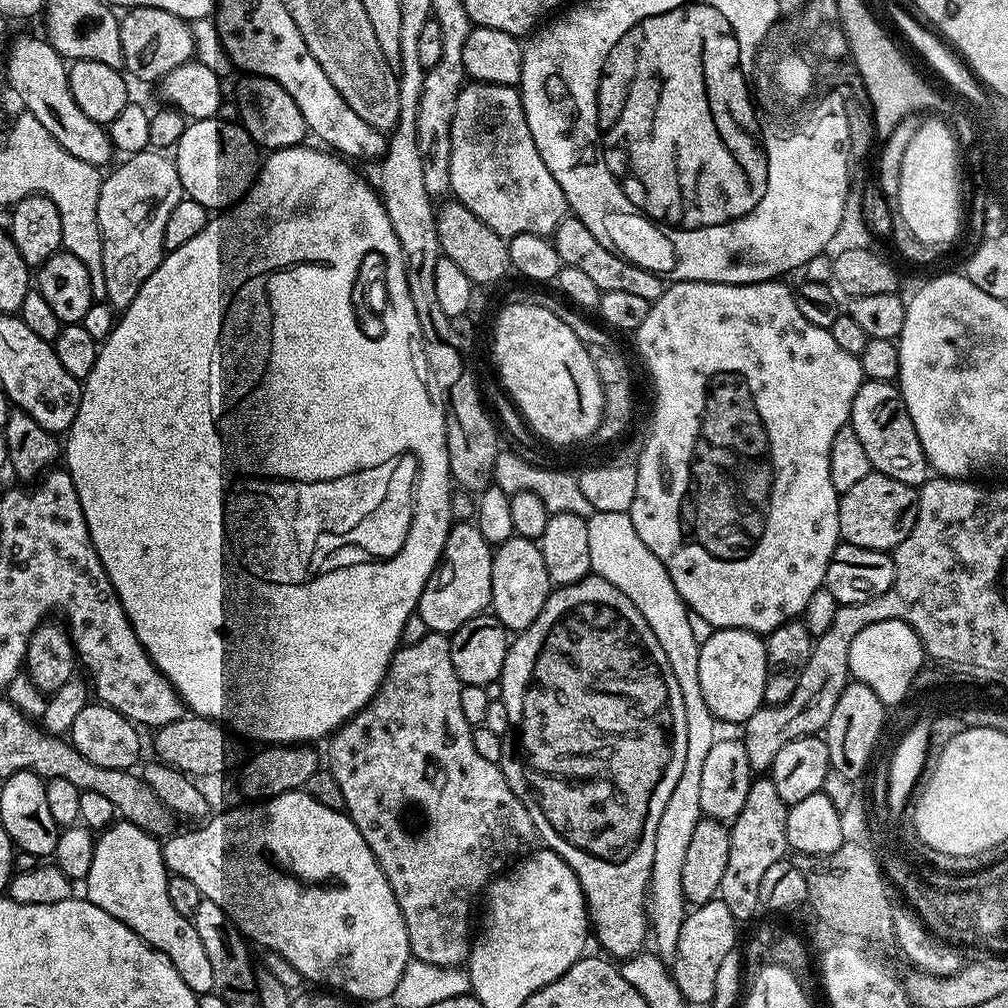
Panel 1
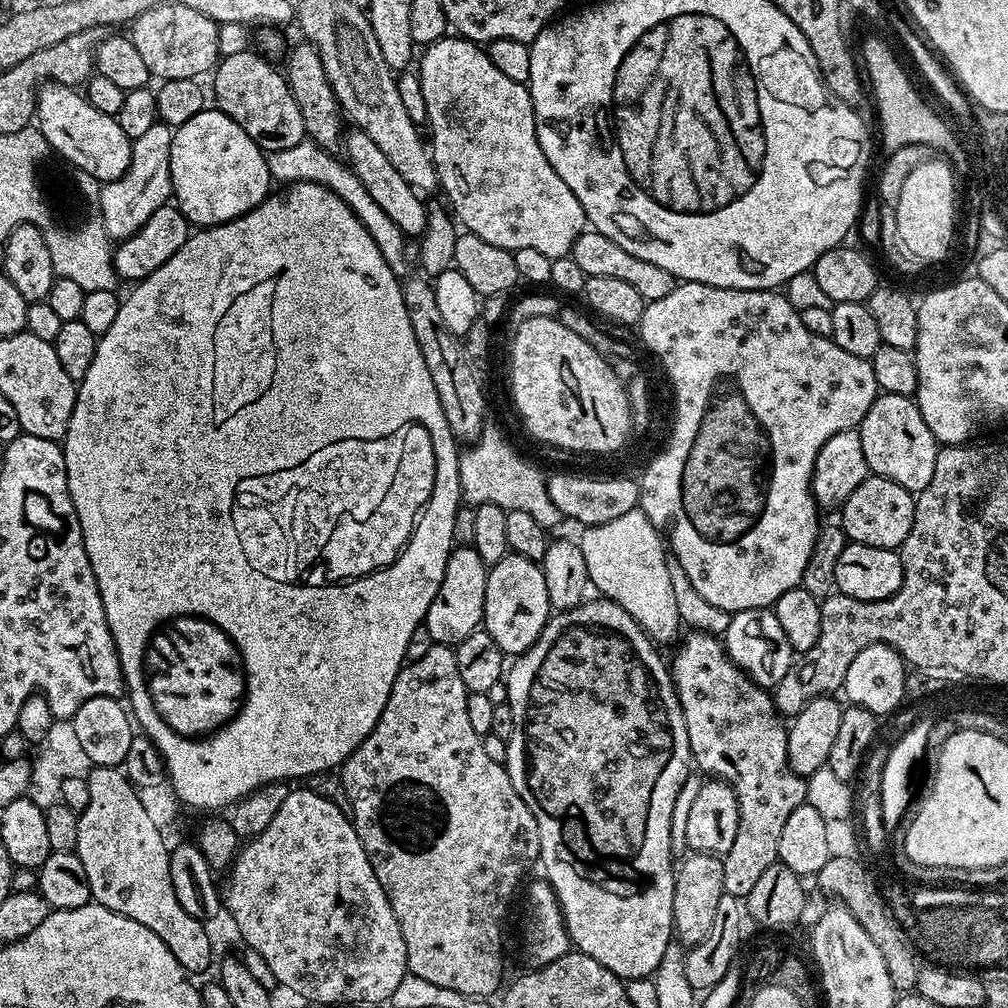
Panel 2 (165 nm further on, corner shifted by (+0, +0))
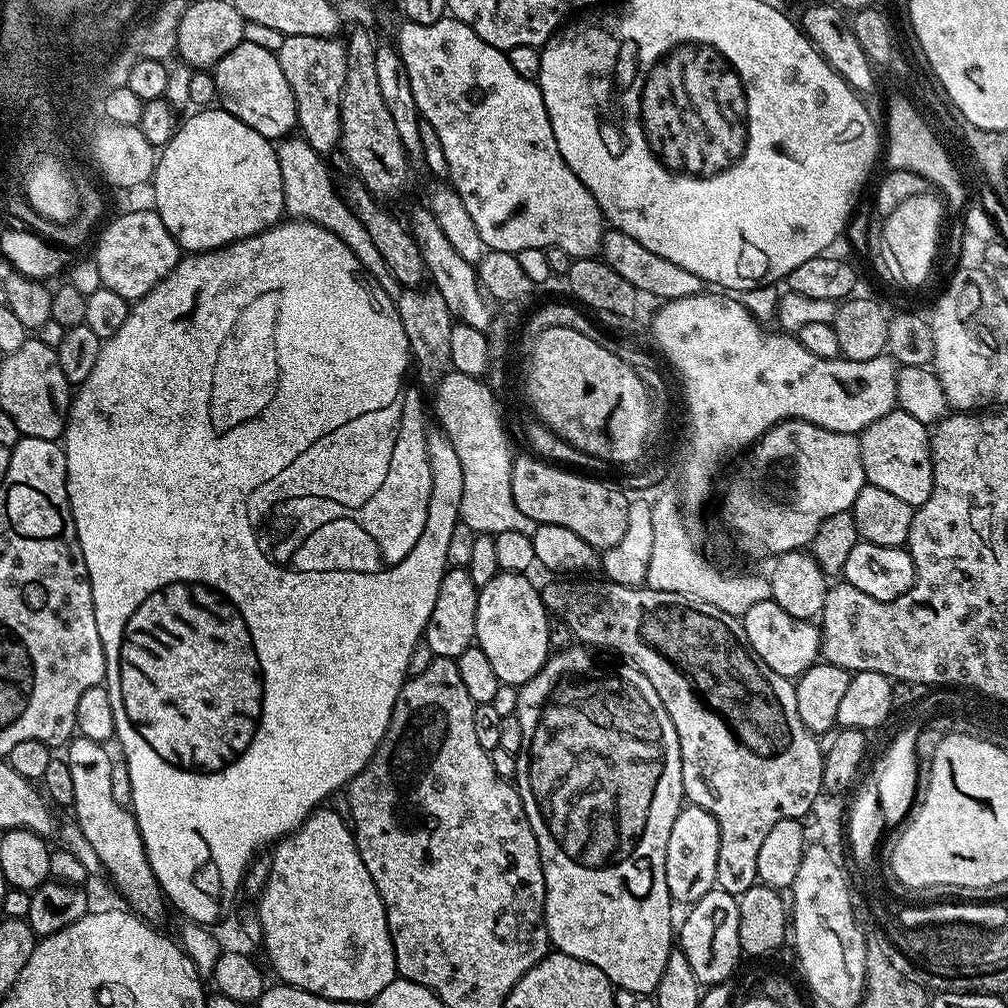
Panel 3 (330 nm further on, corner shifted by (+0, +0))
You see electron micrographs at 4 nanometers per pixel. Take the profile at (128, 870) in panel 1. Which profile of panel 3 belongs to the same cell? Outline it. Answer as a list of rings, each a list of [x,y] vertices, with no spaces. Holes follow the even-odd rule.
[[[82,735],[67,741],[66,748],[70,779],[74,781],[74,802],[70,805],[71,811],[76,811],[74,821],[104,863],[107,879],[112,879],[117,890],[128,899],[127,907],[137,916],[156,922],[166,909],[166,897],[154,878],[154,870],[150,870],[135,816],[125,805],[114,802],[110,786],[113,757],[108,756],[104,744]]]

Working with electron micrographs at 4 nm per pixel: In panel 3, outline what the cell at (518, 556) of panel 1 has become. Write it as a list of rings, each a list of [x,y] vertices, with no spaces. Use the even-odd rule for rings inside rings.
[[[497,572],[486,586],[478,591],[475,643],[490,658],[494,674],[501,684],[519,686],[534,678],[548,661],[548,622],[550,613],[544,606],[539,587],[528,581],[527,575],[518,572]]]

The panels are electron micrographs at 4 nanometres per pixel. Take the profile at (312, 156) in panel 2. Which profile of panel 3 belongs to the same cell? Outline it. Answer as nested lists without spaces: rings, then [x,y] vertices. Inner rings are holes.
[[[285,138],[275,145],[278,158],[278,170],[282,170],[282,198],[284,199],[284,211],[293,220],[309,220],[315,224],[321,224],[329,228],[358,258],[358,262],[366,271],[376,279],[376,284],[391,300],[396,301],[404,293],[404,285],[398,282],[398,278],[390,272],[390,266],[386,264],[386,258],[382,258],[378,246],[370,242],[370,233],[366,226],[354,218],[354,210],[350,210],[348,203],[344,201],[338,184],[332,181],[328,168],[324,165],[325,157],[309,146],[302,138]]]

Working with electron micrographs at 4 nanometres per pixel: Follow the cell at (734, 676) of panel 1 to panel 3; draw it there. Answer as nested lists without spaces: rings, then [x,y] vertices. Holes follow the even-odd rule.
[[[770,600],[751,606],[742,617],[746,638],[750,646],[778,674],[789,678],[799,678],[820,656],[820,630],[811,620],[791,617],[786,610]]]

